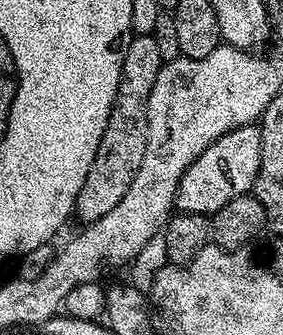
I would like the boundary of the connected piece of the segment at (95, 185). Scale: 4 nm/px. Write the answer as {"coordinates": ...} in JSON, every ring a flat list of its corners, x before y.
{"coordinates":[[135,34,128,41,109,124,105,124,105,136,101,136,99,141,93,168,89,168,89,176,85,176,85,184,81,184,81,192,75,201,75,214,80,223,101,220,101,216,117,208,117,204,121,204,121,196,129,192,129,184,133,184,133,176,137,176,137,168,141,168,141,159,145,157,149,92,153,92,153,80,157,80,157,72,163,64,157,40,153,40,151,34]]}

